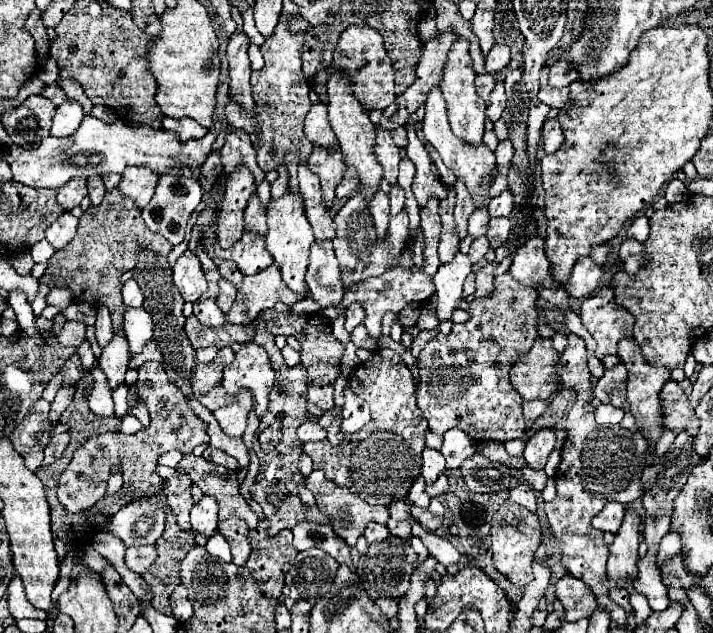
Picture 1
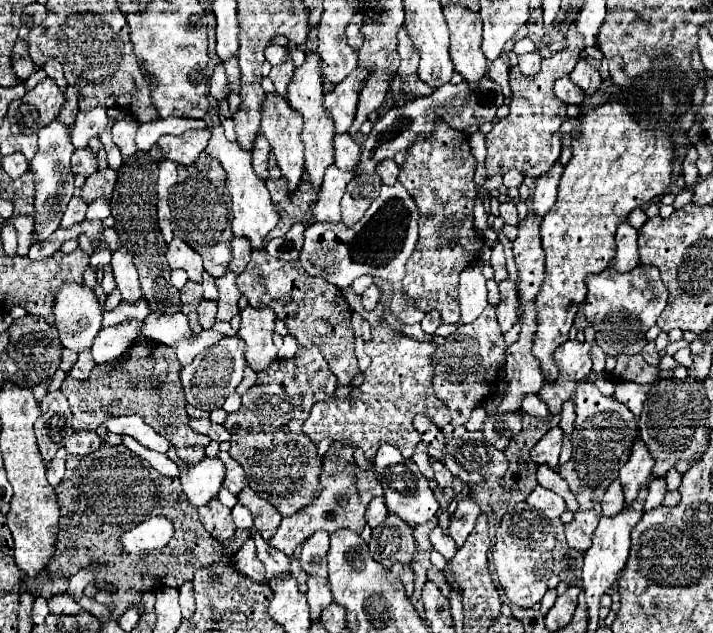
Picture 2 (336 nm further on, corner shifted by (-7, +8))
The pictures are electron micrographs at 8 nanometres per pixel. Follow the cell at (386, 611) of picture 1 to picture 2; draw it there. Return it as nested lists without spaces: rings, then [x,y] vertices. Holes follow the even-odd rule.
[[[410,565],[403,567],[399,578],[402,580],[402,584],[404,584],[406,596],[410,596],[414,591],[414,573]]]

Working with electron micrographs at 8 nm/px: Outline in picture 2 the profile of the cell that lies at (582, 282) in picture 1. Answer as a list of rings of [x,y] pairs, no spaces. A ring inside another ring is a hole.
[[[620,224],[616,232],[616,256],[610,262],[610,268],[616,272],[630,272],[638,266],[638,246],[636,246],[638,230],[630,224]]]

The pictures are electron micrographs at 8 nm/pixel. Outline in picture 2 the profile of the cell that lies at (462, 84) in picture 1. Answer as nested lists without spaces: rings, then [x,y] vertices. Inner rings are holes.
[[[446,6],[444,16],[450,28],[450,54],[454,70],[462,74],[470,90],[476,90],[480,78],[486,74],[488,60],[480,50],[482,22],[476,12],[464,10],[464,6]]]

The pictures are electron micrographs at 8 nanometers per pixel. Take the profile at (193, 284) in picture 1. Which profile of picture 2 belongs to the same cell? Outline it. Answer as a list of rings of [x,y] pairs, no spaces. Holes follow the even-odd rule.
[[[174,238],[168,244],[168,264],[172,270],[174,268],[184,270],[192,282],[202,282],[202,272],[204,272],[202,256],[196,250],[192,250],[184,240]]]

